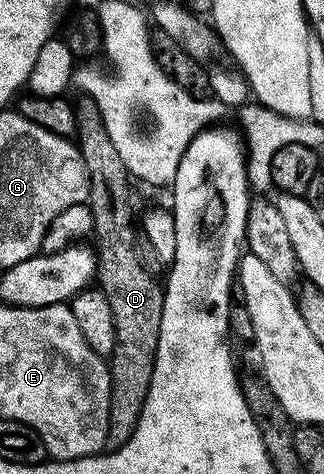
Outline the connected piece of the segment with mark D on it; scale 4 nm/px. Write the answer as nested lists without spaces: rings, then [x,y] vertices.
[[[90,100],[83,102],[82,106],[77,106],[75,110],[76,137],[81,138],[81,159],[85,161],[89,173],[90,191],[87,204],[93,210],[95,238],[98,238],[101,244],[101,250],[99,248],[96,251],[95,278],[111,304],[111,316],[115,320],[117,333],[117,343],[113,346],[109,362],[109,374],[113,377],[109,401],[109,436],[114,443],[121,444],[136,428],[141,419],[143,404],[147,400],[157,355],[163,286],[145,271],[145,266],[137,255],[136,242],[137,236],[139,240],[139,234],[137,230],[133,231],[135,216],[133,220],[133,198],[129,195],[130,174],[119,160],[115,144],[104,130],[97,106]]]

